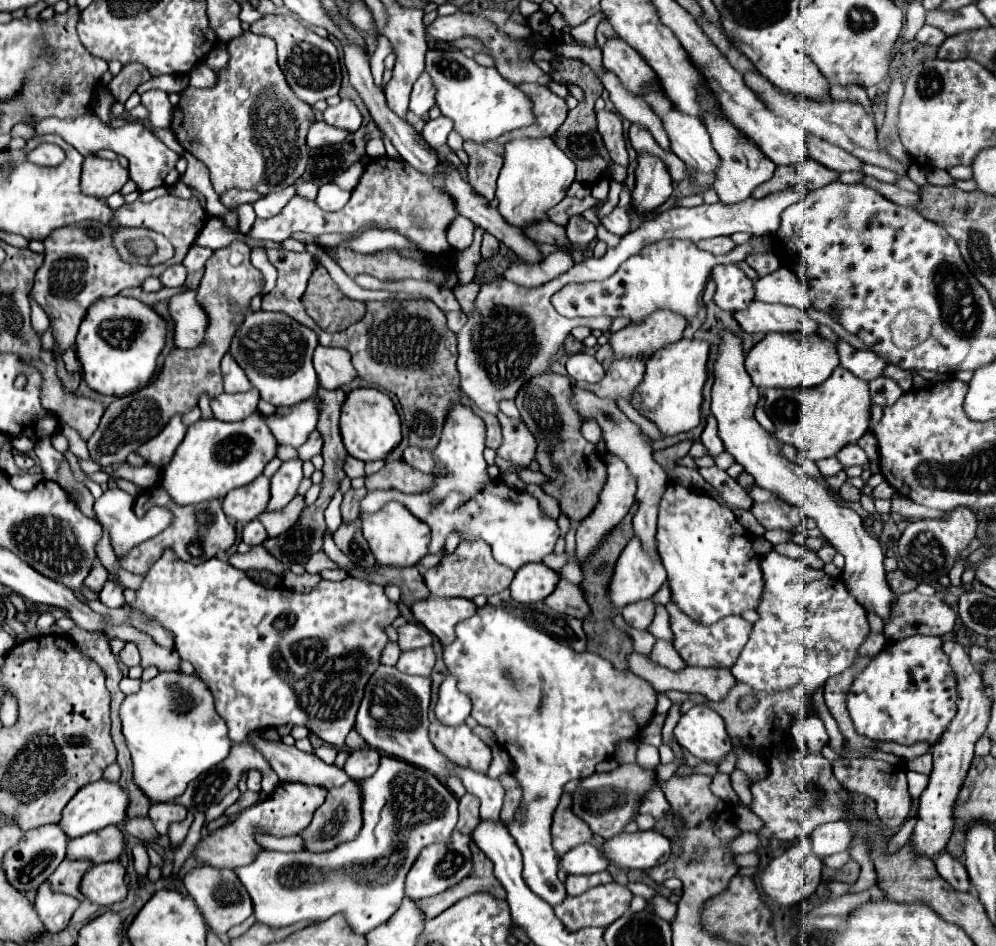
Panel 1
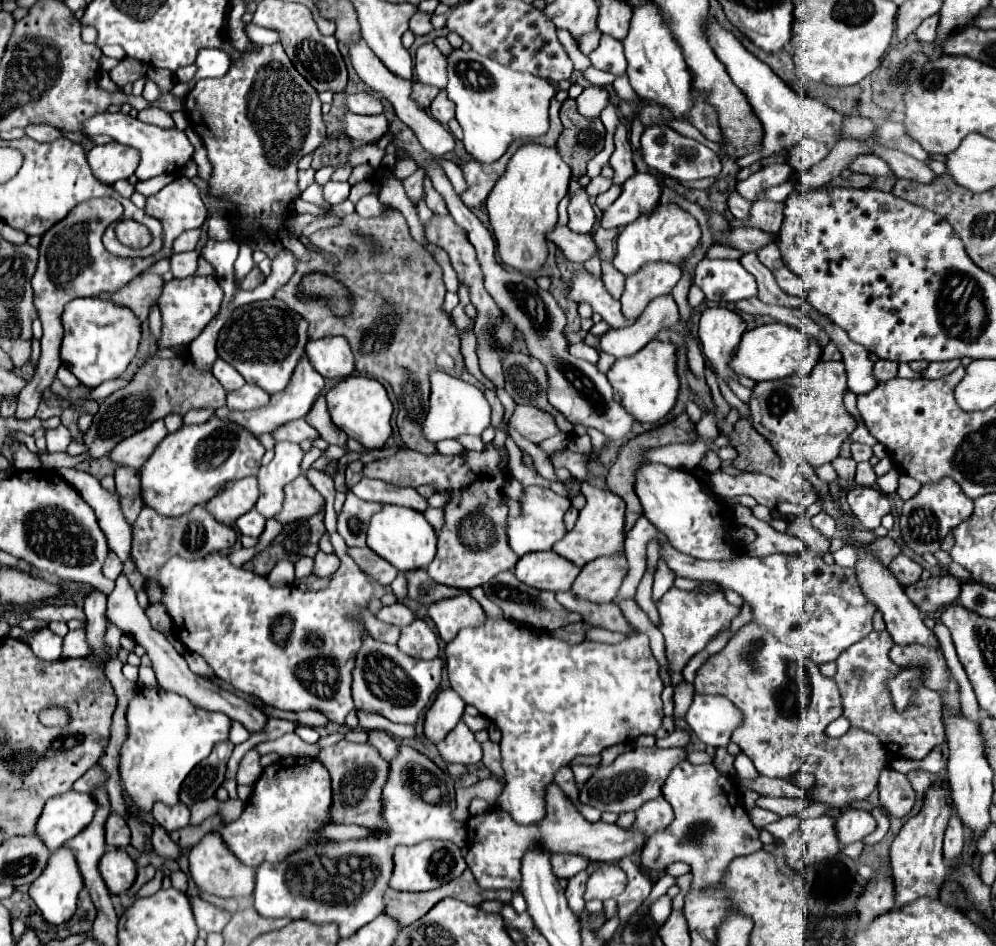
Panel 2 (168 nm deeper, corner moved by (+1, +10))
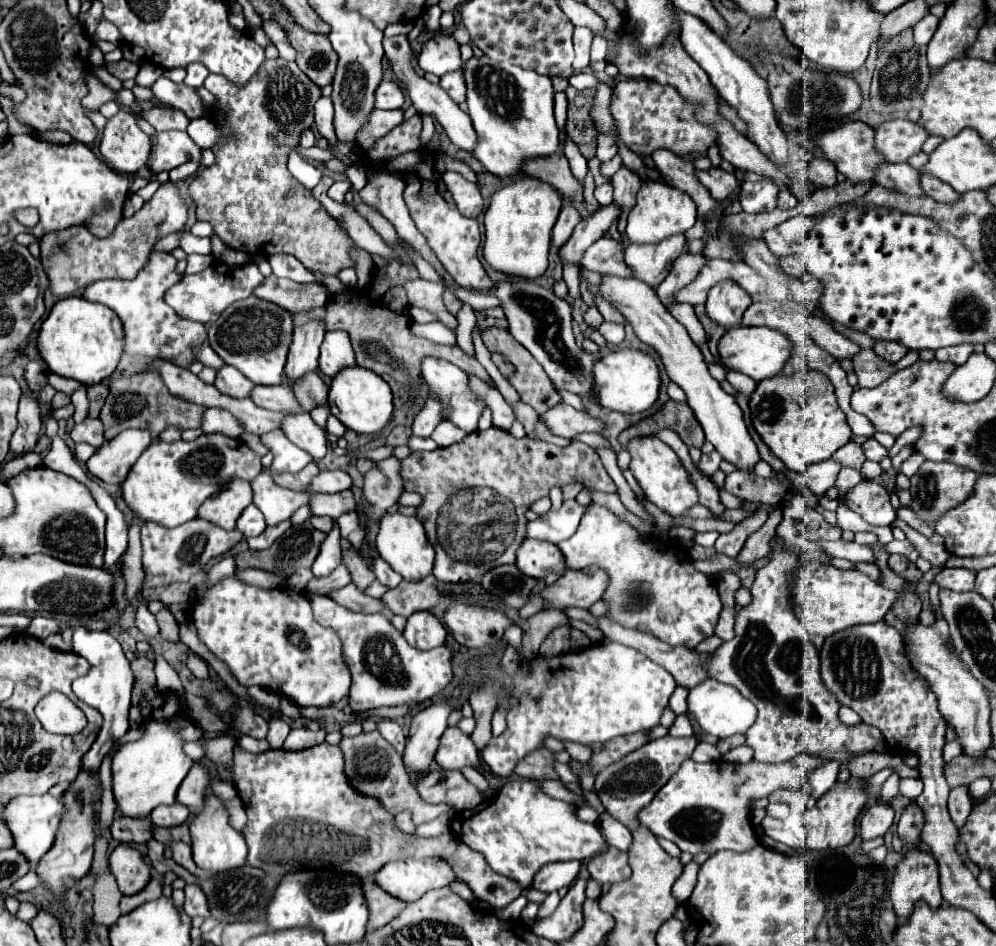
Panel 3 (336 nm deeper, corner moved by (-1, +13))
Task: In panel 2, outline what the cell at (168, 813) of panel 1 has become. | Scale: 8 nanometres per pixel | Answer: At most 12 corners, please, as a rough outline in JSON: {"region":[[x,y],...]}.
{"region":[[158,802],[152,816],[164,830],[180,830],[190,822],[190,808]]}

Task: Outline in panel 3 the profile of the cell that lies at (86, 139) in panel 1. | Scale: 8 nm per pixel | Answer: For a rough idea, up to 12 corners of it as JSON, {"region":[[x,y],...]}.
{"region":[[184,131],[152,135],[146,169],[156,175],[186,161],[202,149]]}

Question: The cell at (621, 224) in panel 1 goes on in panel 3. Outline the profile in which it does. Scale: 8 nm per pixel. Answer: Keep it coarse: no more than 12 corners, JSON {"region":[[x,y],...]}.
{"region":[[610,183],[596,187],[594,197],[602,207],[612,203]]}

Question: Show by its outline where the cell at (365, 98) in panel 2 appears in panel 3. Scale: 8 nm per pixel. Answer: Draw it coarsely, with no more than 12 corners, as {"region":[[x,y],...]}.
{"region":[[394,81],[376,89],[376,109],[400,109],[404,93]]}

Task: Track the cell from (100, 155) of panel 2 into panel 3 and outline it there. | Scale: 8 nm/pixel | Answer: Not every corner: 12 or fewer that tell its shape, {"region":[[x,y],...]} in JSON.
{"region":[[132,115],[106,123],[100,155],[132,175],[150,157],[150,137]]}

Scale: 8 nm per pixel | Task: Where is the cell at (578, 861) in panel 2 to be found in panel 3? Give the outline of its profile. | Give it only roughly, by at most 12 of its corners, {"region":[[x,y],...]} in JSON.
{"region":[[580,861],[544,865],[532,887],[544,893],[570,885]]}

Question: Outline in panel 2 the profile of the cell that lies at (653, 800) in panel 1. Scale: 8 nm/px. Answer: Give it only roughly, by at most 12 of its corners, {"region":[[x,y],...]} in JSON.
{"region":[[662,798],[636,810],[634,828],[644,838],[664,830],[674,818]]}

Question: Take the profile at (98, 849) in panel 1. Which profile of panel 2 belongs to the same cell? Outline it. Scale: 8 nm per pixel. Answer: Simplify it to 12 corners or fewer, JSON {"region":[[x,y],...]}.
{"region":[[110,814],[106,844],[124,848],[130,844],[130,828],[124,818]]}

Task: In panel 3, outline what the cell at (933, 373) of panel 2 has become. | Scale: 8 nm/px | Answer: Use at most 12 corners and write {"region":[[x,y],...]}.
{"region":[[974,345],[938,349],[936,361],[962,365],[972,355]]}

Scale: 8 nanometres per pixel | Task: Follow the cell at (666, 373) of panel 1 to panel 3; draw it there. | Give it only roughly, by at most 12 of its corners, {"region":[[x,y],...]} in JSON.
{"region":[[616,349],[594,365],[600,405],[650,409],[660,393],[654,357]]}

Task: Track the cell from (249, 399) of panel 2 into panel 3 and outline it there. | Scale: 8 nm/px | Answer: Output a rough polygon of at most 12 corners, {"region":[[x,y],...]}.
{"region":[[256,385],[250,399],[264,409],[298,413],[290,387]]}

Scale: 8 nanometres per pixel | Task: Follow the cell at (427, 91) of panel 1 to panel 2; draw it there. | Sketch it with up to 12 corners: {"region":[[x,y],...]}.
{"region":[[436,46],[416,50],[418,82],[446,88],[448,58]]}

